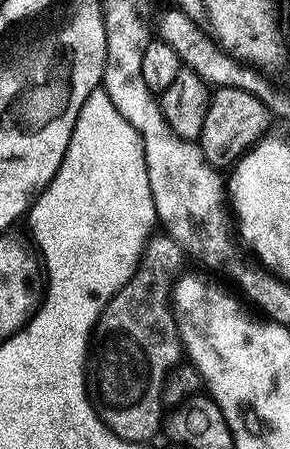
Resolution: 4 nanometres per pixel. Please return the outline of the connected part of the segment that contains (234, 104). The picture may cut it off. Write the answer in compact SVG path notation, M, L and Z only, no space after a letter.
M220 87L211 94L198 142L213 165L231 166L269 132L268 124L271 121L274 121L274 114L262 98L255 97L246 89Z

